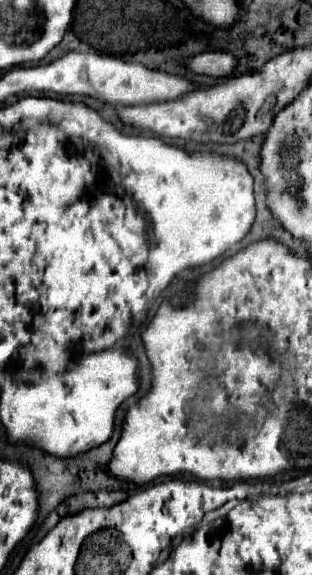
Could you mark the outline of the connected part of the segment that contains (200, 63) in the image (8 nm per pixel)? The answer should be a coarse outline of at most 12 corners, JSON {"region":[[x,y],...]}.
{"region":[[204,52],[188,68],[206,76],[230,76],[238,60],[226,52]]}

